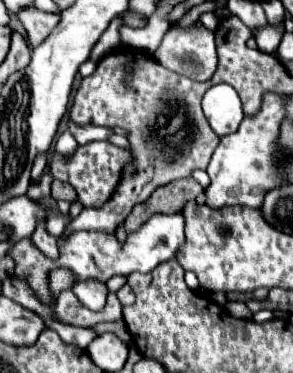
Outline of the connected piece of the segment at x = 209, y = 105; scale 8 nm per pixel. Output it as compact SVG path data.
M215 85L203 97L203 113L211 125L211 129L223 137L237 131L243 121L243 109L237 91L231 85Z

